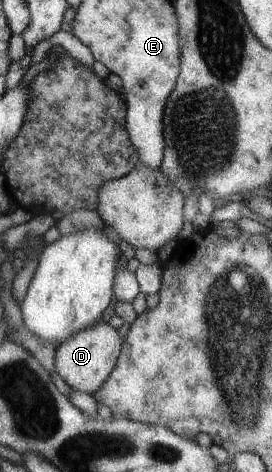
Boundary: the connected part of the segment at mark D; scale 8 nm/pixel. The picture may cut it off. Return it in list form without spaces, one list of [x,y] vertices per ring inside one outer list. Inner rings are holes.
[[[97,320],[87,328],[62,340],[54,349],[54,370],[69,386],[85,394],[92,392],[107,378],[120,353],[121,339],[117,329]]]

